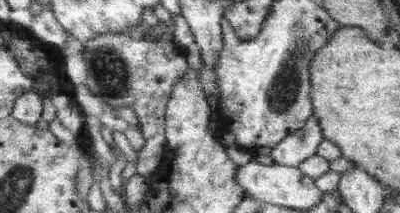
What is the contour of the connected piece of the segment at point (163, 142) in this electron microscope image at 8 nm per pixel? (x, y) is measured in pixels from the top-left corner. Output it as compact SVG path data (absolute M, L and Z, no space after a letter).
M146 23L127 29L123 33L102 34L91 39L84 45L85 63L88 66L88 79L84 86L91 89L94 95L101 97L118 114L120 107L129 107L142 125L142 134L145 139L144 147L138 152L136 171L147 179L160 171L167 151L167 103L171 100L174 87L187 74L190 69L186 59L186 48L173 41L168 45L158 45L158 40L149 39L144 36Z

